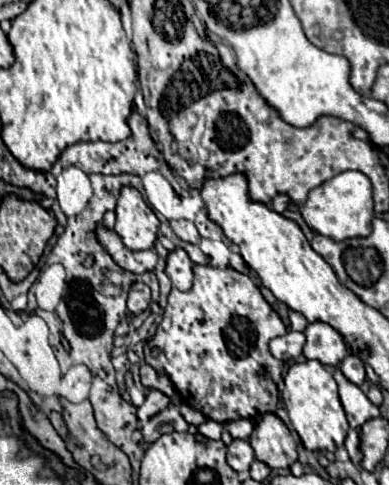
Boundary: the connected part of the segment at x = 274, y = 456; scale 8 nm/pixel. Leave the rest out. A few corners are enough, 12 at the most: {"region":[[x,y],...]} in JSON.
{"region":[[261,415],[249,443],[271,469],[297,461],[285,423]]}

